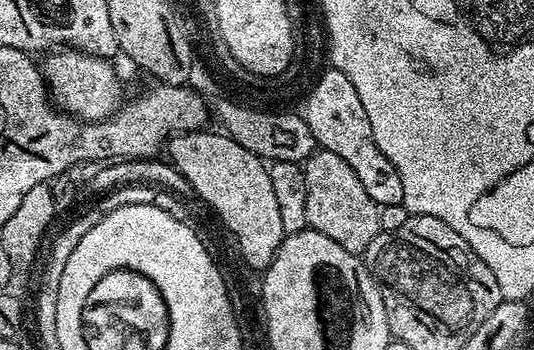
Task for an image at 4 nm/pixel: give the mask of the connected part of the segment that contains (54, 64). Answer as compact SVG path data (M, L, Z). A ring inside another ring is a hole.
M53 50L45 58L43 75L50 97L60 111L76 116L82 122L105 120L113 115L118 103L117 80L109 65L112 63L106 57L90 56L87 52L76 50Z

